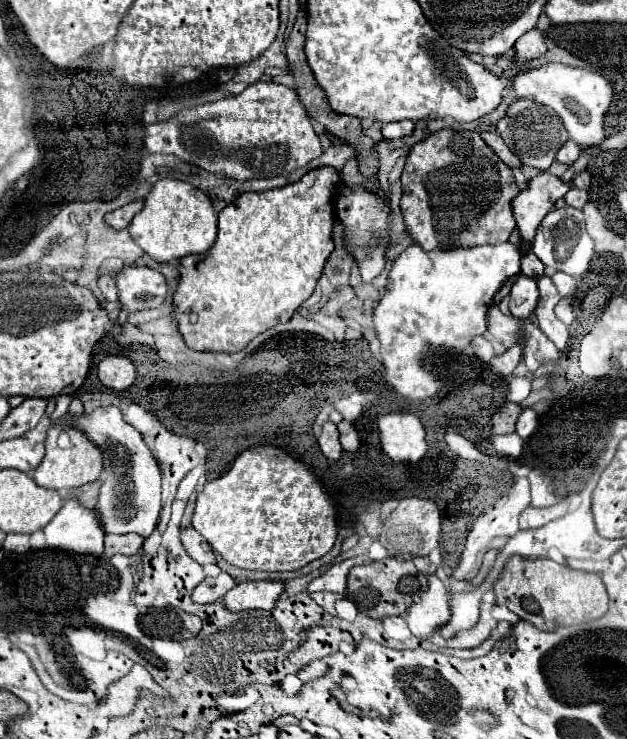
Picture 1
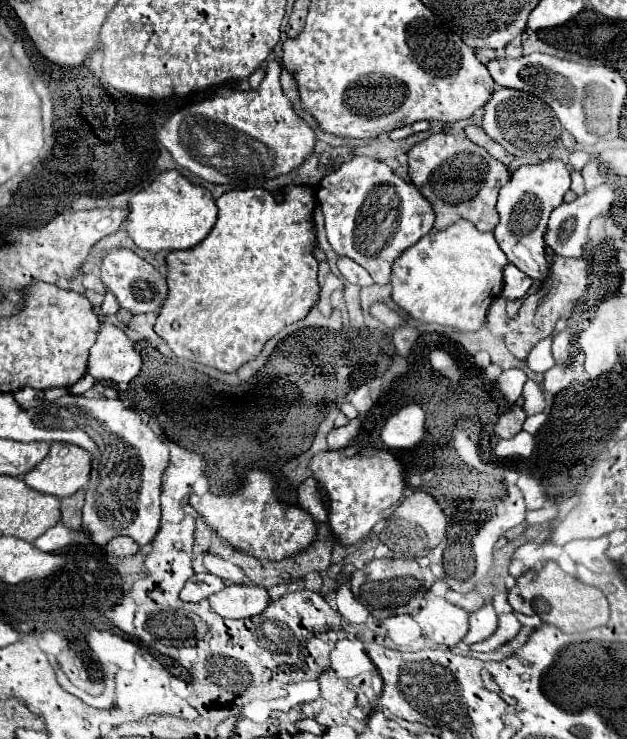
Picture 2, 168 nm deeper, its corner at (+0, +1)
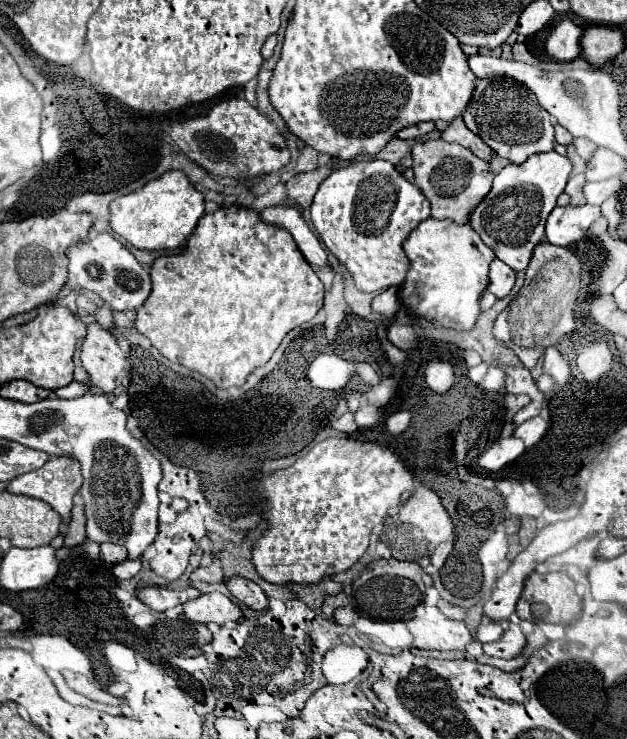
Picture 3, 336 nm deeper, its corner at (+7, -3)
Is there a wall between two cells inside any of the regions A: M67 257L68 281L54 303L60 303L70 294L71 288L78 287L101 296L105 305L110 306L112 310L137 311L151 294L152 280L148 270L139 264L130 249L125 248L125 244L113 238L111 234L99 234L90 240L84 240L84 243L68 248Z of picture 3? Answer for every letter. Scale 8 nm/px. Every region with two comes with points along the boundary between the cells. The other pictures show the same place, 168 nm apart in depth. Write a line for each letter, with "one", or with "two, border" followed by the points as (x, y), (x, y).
A: one

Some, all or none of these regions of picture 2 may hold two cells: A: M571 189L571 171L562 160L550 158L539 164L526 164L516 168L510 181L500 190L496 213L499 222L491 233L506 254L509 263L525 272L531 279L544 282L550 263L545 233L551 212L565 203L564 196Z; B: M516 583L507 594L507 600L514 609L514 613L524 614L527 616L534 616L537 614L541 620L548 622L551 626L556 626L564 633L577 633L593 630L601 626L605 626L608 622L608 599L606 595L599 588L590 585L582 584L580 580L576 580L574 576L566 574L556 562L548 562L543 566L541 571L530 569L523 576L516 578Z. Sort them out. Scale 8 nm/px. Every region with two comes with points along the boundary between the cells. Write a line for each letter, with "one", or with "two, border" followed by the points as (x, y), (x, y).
A: one
B: one

